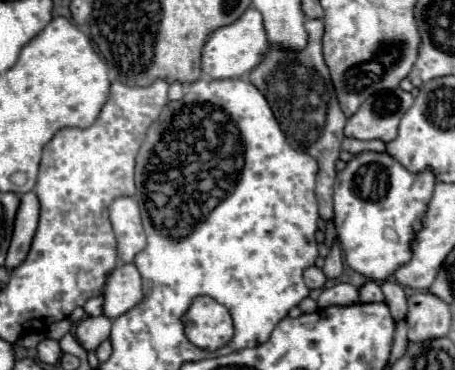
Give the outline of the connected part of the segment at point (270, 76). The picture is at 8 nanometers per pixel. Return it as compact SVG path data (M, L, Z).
M308 19L306 21L308 31L308 47L300 53L290 51L276 51L270 49L264 55L264 61L250 73L250 83L258 87L258 91L268 99L288 143L294 149L300 149L308 155L312 155L318 165L318 183L316 183L316 197L320 207L322 221L332 221L334 209L332 209L332 185L336 177L336 161L340 155L340 145L344 141L344 125L346 115L342 113L334 87L328 75L328 67L320 55L320 39L324 33L322 19Z

